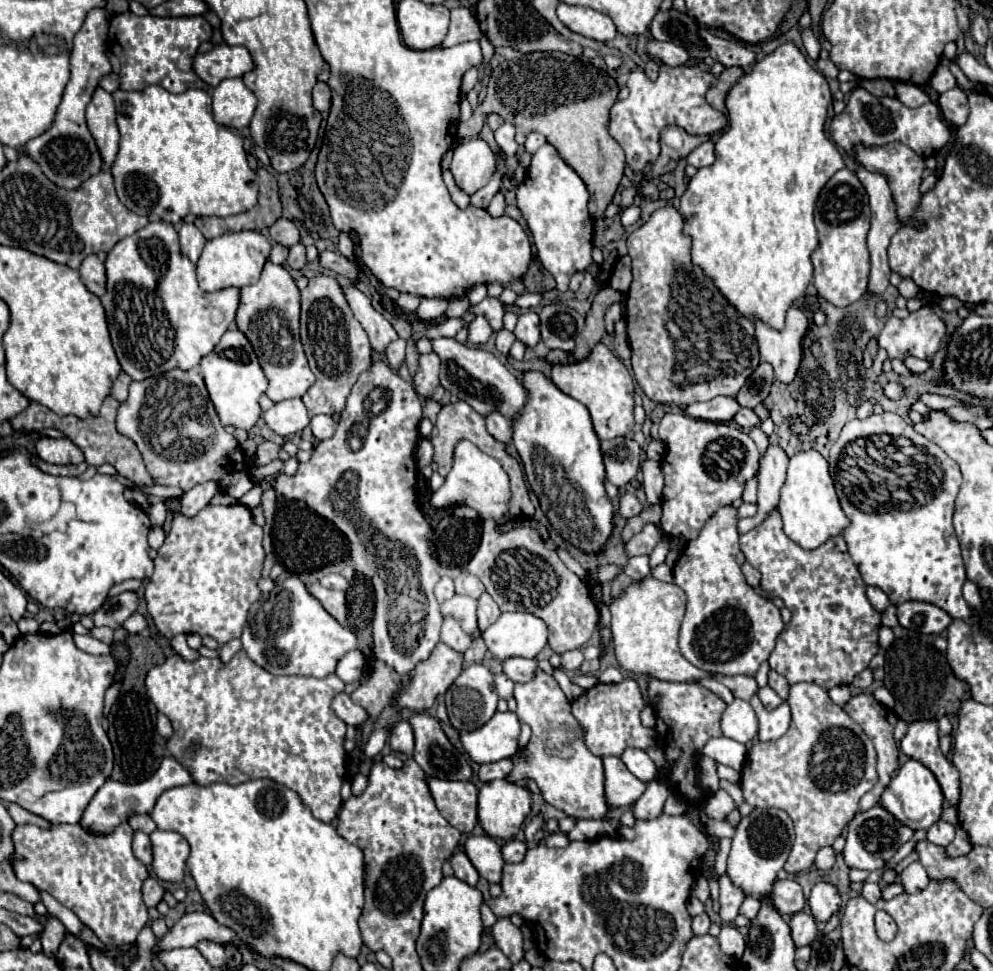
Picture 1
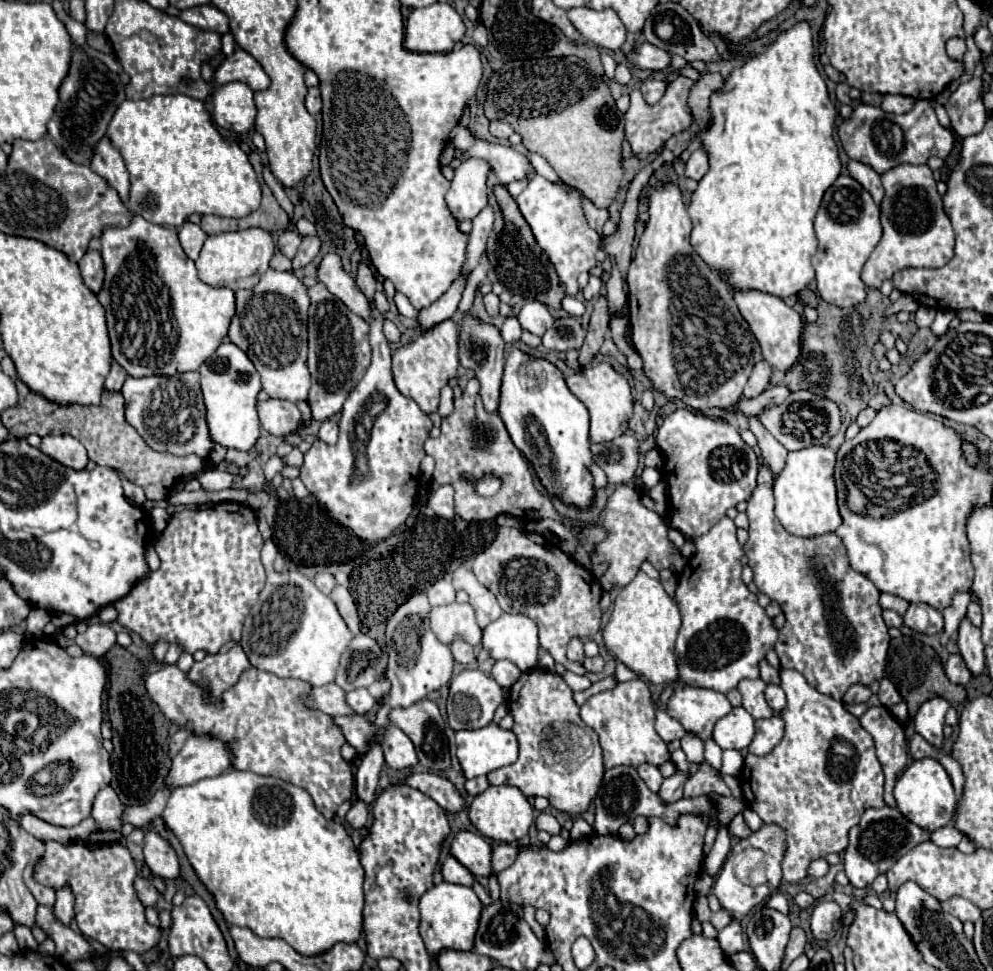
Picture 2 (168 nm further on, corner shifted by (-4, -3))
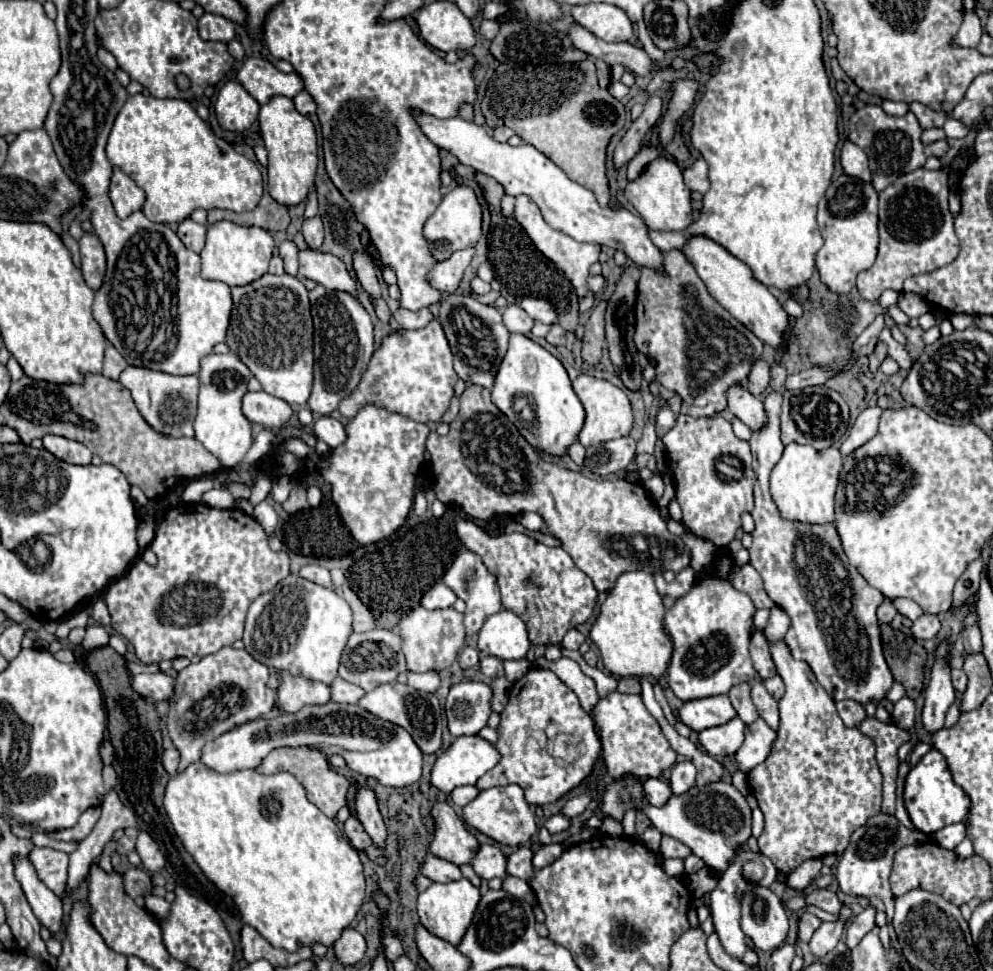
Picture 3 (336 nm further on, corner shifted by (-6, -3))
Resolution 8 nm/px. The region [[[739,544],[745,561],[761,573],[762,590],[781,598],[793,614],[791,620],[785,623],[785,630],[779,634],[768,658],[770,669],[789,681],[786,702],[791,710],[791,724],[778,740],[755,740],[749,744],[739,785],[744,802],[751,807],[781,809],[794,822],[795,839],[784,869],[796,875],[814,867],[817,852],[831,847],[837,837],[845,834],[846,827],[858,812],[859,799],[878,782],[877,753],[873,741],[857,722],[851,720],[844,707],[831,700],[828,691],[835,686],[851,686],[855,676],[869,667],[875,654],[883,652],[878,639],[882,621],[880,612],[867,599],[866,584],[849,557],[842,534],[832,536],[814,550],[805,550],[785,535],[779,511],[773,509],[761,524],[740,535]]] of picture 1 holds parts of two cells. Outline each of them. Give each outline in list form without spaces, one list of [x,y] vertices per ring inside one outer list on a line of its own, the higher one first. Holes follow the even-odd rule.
[[[773,509],[761,524],[740,535],[739,544],[745,561],[761,573],[762,590],[781,598],[785,607],[793,614],[791,620],[785,623],[785,630],[779,634],[775,648],[769,655],[770,669],[782,674],[789,684],[812,682],[828,691],[835,686],[851,686],[855,676],[869,667],[869,662],[875,654],[883,652],[878,639],[882,621],[880,612],[875,610],[867,599],[866,584],[849,557],[842,534],[832,536],[814,550],[805,550],[785,535],[779,511]]]
[[[790,684],[786,702],[792,717],[787,732],[778,740],[749,744],[739,785],[751,807],[781,809],[794,822],[795,839],[784,869],[796,875],[814,867],[817,852],[845,834],[859,799],[878,782],[877,753],[863,728],[821,686]]]

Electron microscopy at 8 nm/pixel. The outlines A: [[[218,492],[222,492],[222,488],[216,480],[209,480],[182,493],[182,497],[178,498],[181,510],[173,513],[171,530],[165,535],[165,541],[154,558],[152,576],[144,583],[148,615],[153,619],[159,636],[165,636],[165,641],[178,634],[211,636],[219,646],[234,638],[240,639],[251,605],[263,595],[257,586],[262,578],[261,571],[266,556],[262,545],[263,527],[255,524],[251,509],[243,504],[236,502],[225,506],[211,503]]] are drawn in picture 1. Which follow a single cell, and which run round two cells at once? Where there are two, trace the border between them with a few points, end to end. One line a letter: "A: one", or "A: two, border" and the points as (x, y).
A: two, border (210, 503), (192, 516), (180, 512)

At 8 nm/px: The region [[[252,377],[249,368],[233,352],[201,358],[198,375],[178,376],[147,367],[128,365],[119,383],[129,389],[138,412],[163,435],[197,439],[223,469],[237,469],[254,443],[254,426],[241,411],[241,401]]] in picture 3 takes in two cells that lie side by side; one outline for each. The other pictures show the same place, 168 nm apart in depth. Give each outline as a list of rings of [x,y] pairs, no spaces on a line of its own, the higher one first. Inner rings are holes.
[[[233,352],[210,354],[201,358],[198,374],[197,416],[193,421],[194,439],[201,443],[223,469],[237,469],[254,443],[254,426],[241,411],[241,401],[247,393],[247,382],[252,377],[249,368]]]
[[[128,365],[120,374],[119,383],[129,389],[138,412],[155,431],[172,437],[194,438],[193,421],[197,416],[200,389],[198,375],[178,376]]]

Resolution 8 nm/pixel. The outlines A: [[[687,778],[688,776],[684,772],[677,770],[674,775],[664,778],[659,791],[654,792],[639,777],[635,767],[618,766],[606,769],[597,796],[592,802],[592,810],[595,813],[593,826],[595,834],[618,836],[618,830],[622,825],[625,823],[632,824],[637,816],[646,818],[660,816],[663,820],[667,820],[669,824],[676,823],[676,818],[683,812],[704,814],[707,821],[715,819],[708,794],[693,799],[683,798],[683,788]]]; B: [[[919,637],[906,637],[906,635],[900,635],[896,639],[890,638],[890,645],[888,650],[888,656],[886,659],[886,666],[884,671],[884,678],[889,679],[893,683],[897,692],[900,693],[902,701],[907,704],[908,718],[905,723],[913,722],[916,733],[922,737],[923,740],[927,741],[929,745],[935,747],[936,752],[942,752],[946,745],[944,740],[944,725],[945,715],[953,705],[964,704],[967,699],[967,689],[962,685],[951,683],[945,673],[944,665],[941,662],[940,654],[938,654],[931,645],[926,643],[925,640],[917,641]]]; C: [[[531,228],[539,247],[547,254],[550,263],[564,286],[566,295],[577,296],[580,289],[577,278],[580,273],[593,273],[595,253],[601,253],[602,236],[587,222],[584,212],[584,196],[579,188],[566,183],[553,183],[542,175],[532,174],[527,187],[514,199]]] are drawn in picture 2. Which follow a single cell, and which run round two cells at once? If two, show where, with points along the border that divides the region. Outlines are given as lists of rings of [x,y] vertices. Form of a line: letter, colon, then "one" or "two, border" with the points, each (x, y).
A: two, border (657, 792), (658, 797), (666, 804), (682, 798)
B: two, border (951, 705), (944, 698), (937, 696), (930, 698), (918, 709), (912, 721)
C: one

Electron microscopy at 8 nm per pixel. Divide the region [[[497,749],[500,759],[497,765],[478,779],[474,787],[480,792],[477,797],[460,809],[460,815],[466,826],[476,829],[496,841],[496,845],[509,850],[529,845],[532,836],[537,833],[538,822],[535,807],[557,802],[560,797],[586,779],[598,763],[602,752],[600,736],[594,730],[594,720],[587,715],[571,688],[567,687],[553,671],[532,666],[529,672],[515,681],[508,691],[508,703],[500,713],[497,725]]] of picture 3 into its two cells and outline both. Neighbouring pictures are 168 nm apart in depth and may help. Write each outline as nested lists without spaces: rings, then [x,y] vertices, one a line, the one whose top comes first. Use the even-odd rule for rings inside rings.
[[[534,665],[525,676],[510,686],[508,703],[500,713],[496,730],[498,737],[494,746],[500,759],[493,769],[478,779],[474,787],[485,790],[495,786],[519,785],[523,789],[525,799],[534,807],[555,803],[568,791],[579,786],[592,773],[602,752],[600,736],[597,736],[594,730],[594,720],[583,710],[575,692],[553,671]]]
[[[504,785],[490,787],[490,789],[480,790],[477,797],[465,807],[460,809],[460,815],[466,826],[476,829],[487,837],[496,841],[496,845],[509,850],[519,848],[519,846],[529,845],[532,836],[537,833],[538,822],[535,807],[530,806],[525,799],[523,789],[519,785]]]

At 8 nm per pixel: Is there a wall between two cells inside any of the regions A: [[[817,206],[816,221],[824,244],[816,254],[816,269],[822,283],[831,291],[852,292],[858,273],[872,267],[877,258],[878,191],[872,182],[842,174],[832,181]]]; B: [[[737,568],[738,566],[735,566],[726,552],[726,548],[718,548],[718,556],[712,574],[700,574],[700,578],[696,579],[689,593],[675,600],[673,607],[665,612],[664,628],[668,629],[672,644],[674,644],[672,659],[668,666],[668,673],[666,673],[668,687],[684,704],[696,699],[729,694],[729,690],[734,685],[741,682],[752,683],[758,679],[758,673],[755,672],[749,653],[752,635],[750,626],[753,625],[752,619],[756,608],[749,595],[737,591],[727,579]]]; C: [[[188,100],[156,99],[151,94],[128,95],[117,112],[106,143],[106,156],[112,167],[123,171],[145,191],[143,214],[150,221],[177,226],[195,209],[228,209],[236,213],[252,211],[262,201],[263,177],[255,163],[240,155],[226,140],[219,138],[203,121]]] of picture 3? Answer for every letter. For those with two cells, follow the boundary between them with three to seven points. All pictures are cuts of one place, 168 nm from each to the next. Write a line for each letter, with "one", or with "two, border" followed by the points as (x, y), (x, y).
A: one
B: one
C: one

